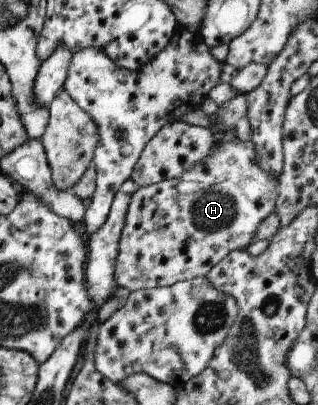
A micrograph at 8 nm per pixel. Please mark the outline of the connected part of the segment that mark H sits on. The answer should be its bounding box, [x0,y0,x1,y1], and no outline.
[114,140,278,291]

